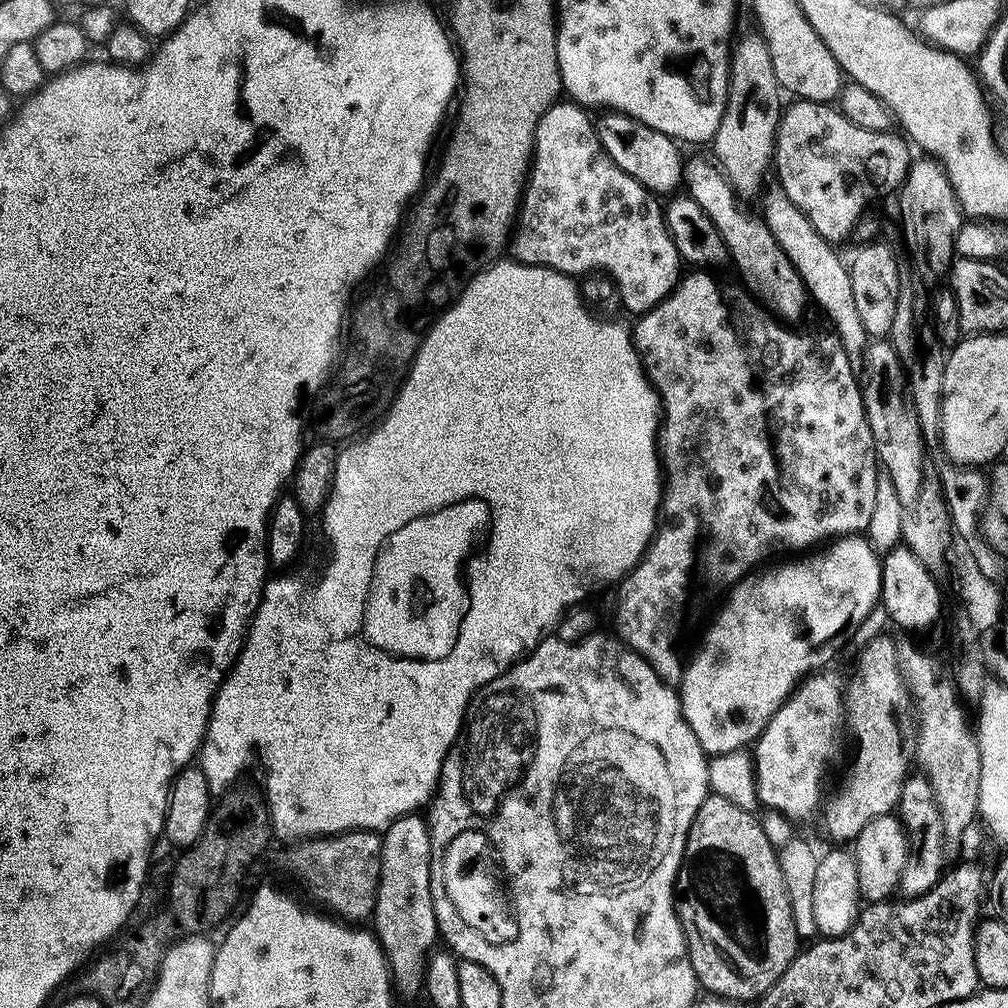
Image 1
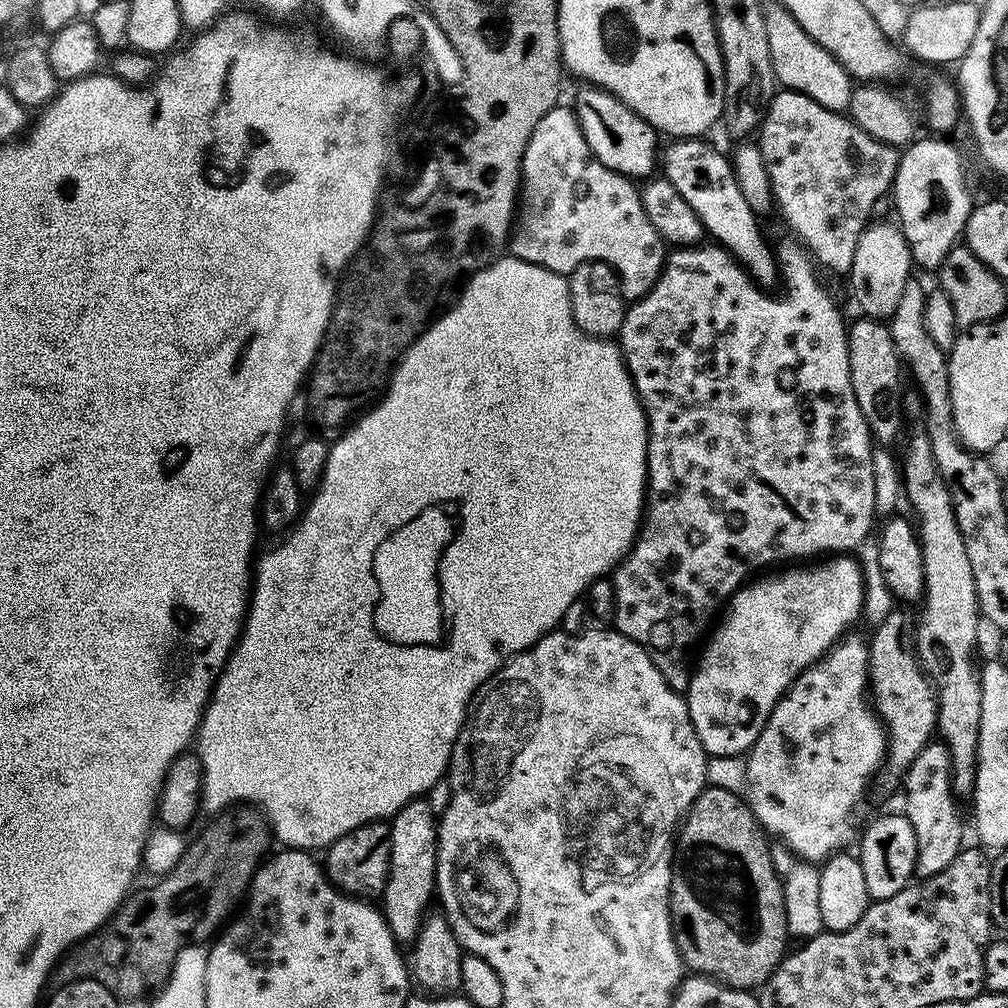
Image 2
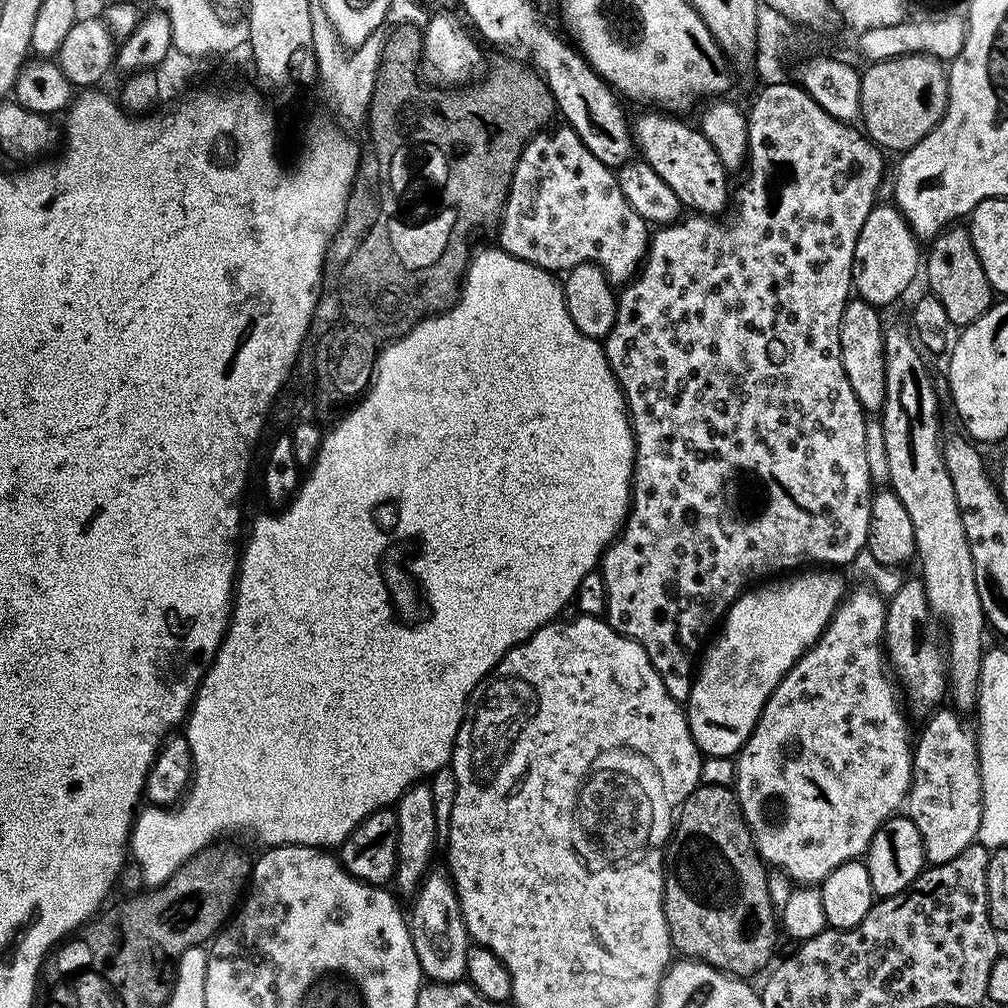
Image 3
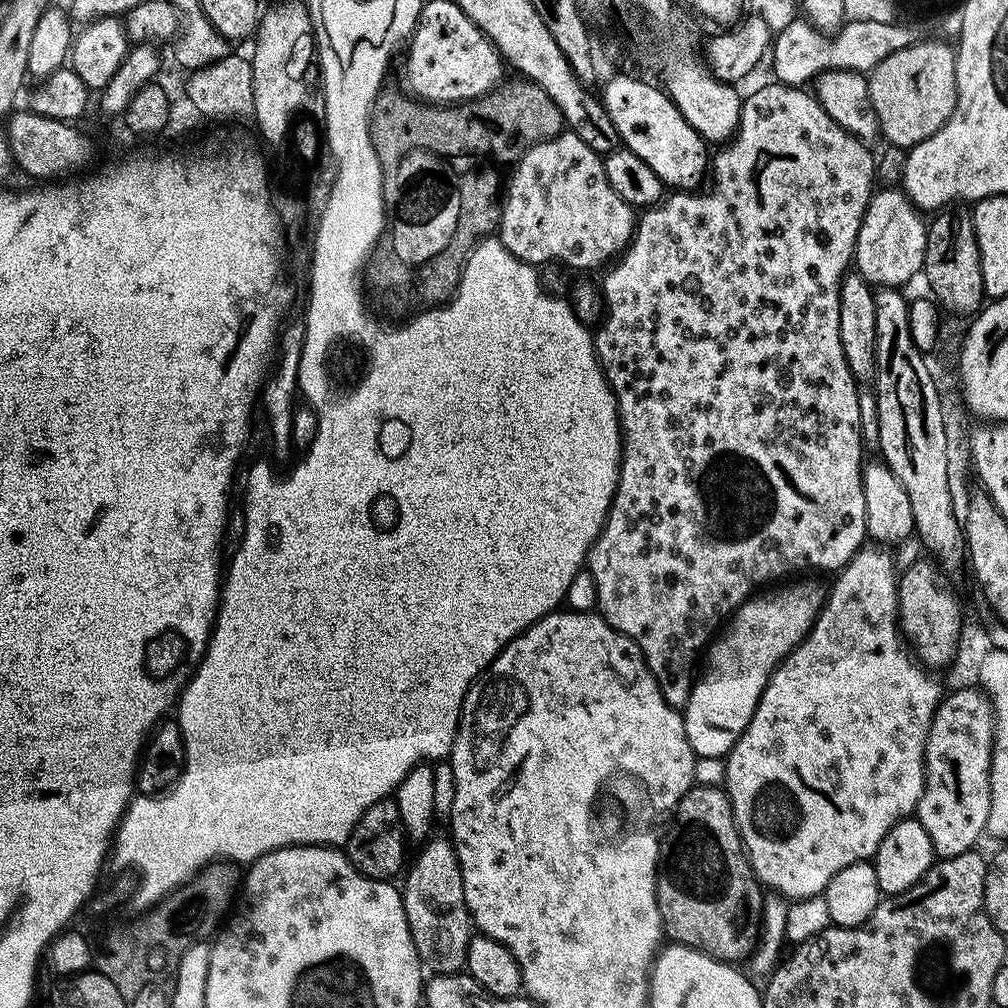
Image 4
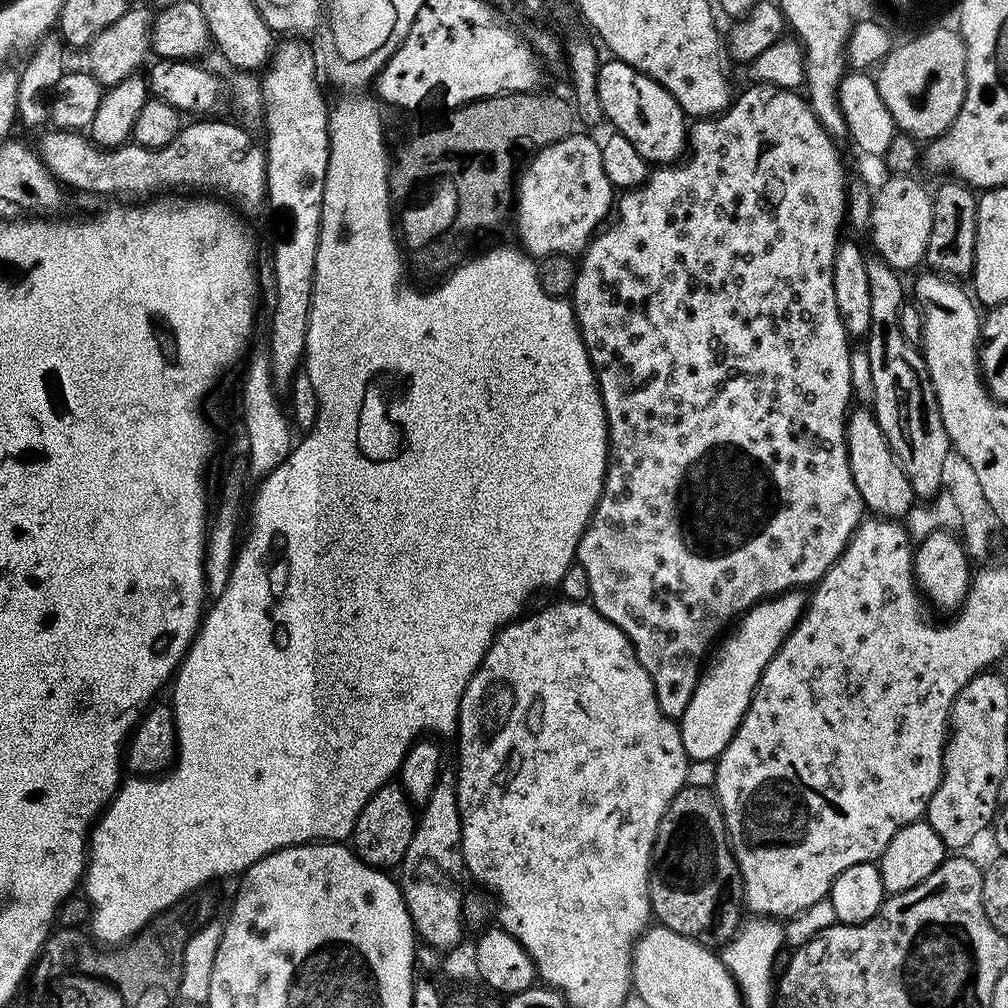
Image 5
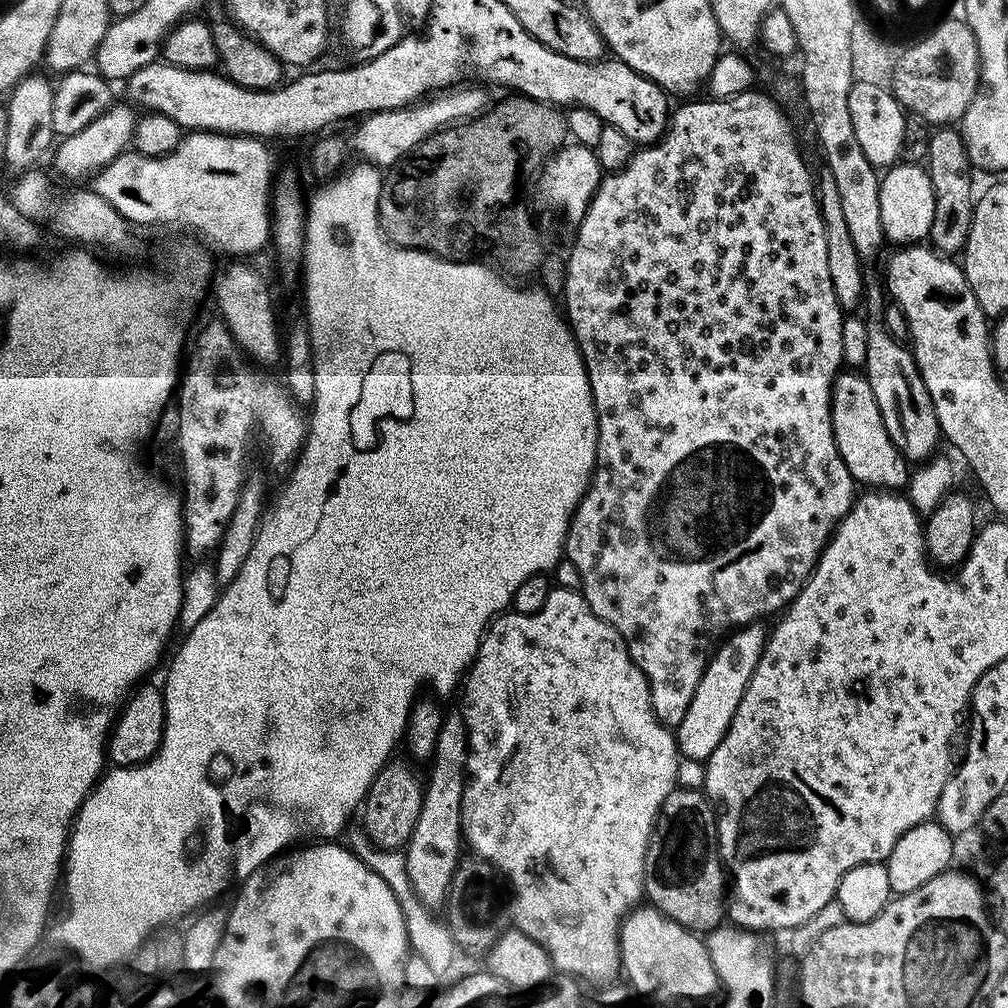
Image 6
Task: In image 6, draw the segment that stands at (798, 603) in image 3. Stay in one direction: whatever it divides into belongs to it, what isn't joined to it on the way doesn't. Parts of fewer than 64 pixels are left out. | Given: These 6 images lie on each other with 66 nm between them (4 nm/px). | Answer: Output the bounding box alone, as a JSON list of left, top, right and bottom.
[674,626,765,761]

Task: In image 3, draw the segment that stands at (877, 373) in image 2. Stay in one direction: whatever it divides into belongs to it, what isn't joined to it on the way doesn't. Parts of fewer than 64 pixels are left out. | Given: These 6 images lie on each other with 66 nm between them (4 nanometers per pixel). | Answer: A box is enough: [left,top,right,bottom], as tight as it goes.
[839,299,886,414]

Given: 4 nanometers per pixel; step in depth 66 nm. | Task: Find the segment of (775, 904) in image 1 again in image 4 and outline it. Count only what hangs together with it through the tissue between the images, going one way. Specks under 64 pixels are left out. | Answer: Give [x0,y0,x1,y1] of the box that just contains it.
[656,785,762,962]

